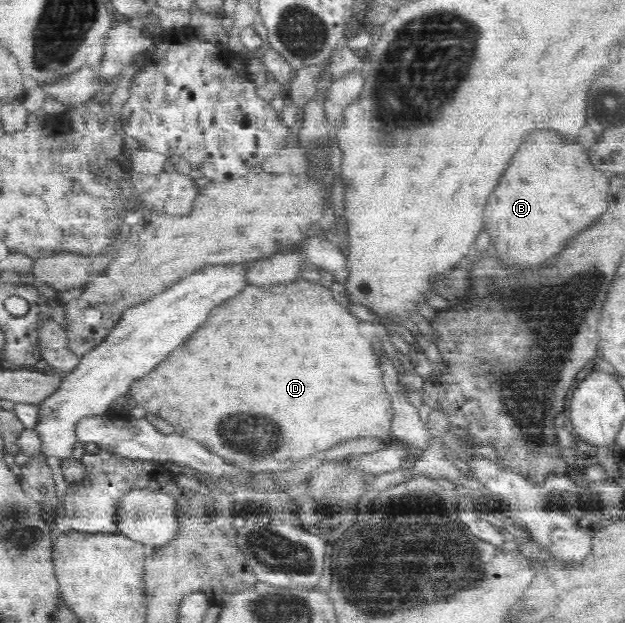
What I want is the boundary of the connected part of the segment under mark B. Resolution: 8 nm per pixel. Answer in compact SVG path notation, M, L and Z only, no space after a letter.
M545 128L545 130L531 130L525 138L515 156L511 158L507 170L499 178L497 188L487 200L485 208L485 228L491 234L491 242L503 254L503 260L511 266L541 266L545 260L553 258L565 244L565 236L577 234L585 228L591 220L595 220L601 212L607 210L607 190L609 178L591 162L592 150L579 144L567 142L567 136Z

